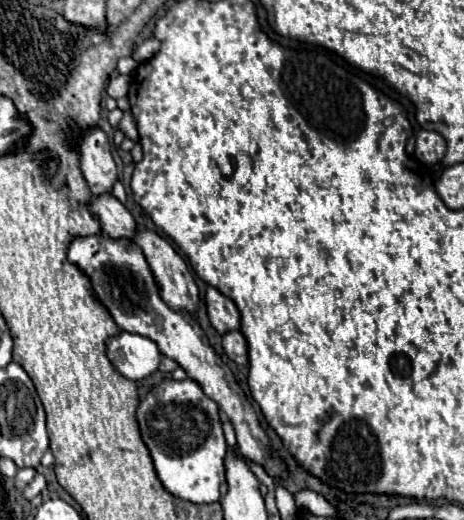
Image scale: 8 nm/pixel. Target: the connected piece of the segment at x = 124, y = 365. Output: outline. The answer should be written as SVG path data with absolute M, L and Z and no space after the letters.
M121 332L107 342L107 356L111 364L129 380L143 380L151 376L161 362L161 352L153 340Z

